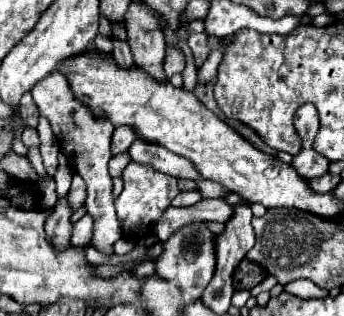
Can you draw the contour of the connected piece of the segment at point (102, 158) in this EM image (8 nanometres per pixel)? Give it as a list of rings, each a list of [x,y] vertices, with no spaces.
[[[54,69],[46,79],[34,85],[32,97],[40,109],[40,115],[46,115],[48,121],[52,123],[52,131],[60,141],[62,153],[66,155],[70,169],[86,181],[88,197],[84,207],[94,217],[94,235],[90,245],[104,255],[114,255],[114,243],[122,237],[122,229],[118,227],[118,217],[114,211],[112,177],[108,173],[108,161],[112,157],[110,141],[114,125],[104,117],[96,117],[90,111],[90,107],[86,107],[80,99],[74,97],[74,93],[68,87],[68,79],[60,69]]]

